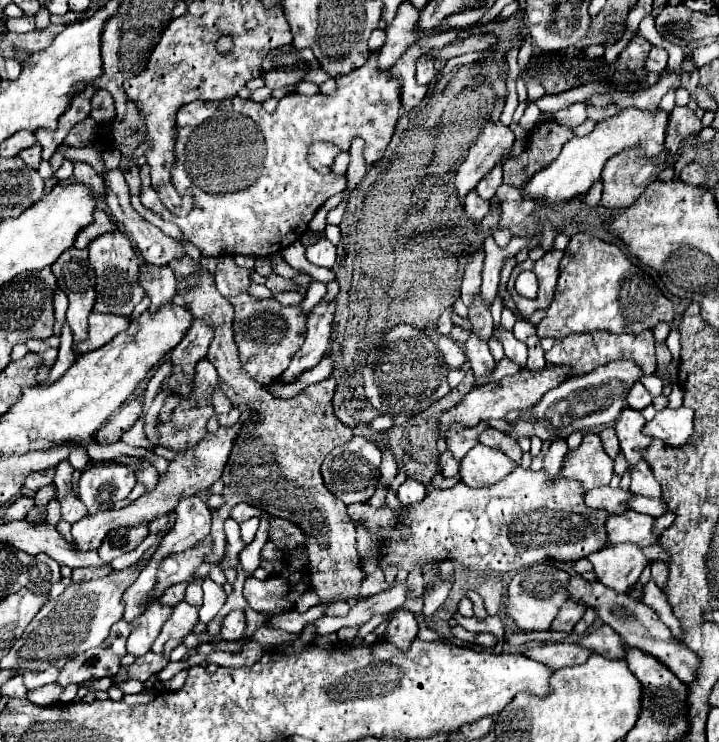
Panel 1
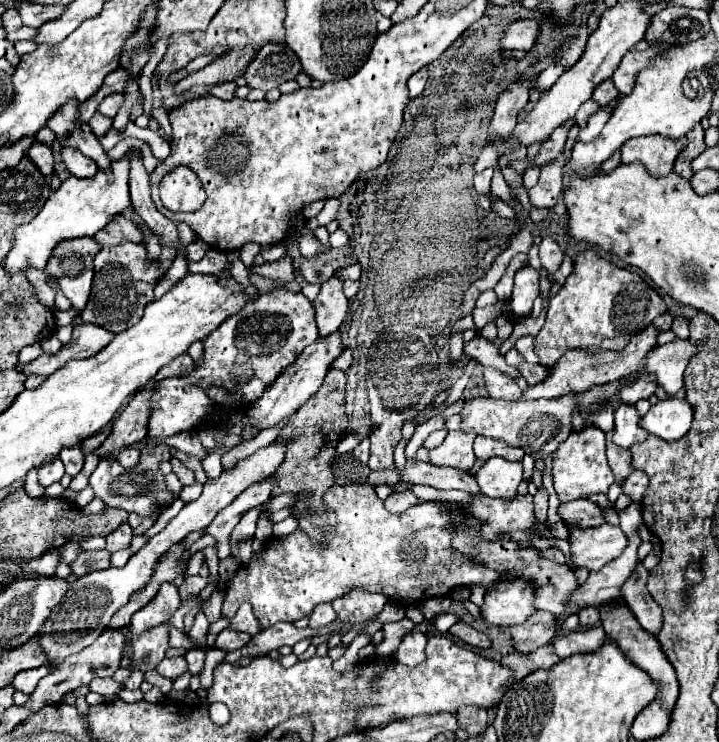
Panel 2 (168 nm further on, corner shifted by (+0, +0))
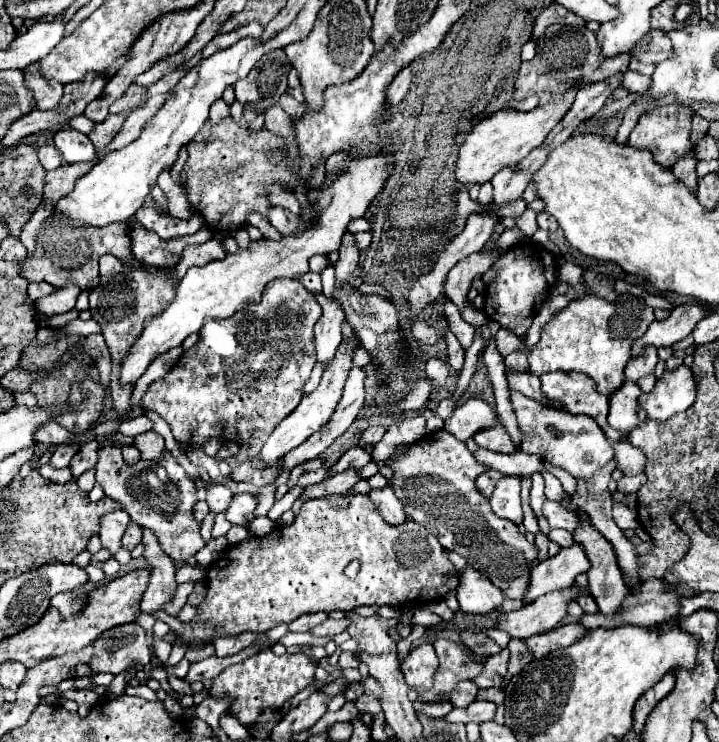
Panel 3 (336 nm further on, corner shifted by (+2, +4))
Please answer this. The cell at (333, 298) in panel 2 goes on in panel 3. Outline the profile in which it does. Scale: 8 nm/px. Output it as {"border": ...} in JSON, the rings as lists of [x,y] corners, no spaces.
{"border":[[[344,233],[342,237],[342,245],[340,245],[340,257],[338,261],[334,263],[334,269],[336,269],[336,283],[338,285],[344,285],[350,281],[350,275],[354,273],[356,265],[358,265],[358,259],[360,259],[360,253],[354,245],[354,237],[352,233]]]}

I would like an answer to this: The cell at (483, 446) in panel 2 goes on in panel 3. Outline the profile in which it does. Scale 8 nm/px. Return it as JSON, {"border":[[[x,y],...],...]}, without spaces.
{"border":[[[498,423],[490,429],[482,429],[480,433],[476,433],[474,441],[490,451],[498,451],[498,453],[514,453],[518,447],[512,443],[508,431]]]}

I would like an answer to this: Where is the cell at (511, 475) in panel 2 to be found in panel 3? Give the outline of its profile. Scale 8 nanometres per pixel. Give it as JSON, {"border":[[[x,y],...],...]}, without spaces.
{"border":[[[504,475],[504,477],[496,483],[496,489],[492,491],[490,505],[492,505],[492,511],[494,511],[498,517],[508,519],[508,521],[512,521],[512,523],[520,523],[520,521],[522,521],[520,477],[516,477],[516,475]]]}

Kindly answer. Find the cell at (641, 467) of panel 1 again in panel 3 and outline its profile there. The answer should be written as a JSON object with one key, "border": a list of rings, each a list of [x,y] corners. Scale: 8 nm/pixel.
{"border":[[[640,473],[640,475],[634,475],[634,477],[622,477],[620,481],[618,481],[618,491],[622,491],[622,493],[636,493],[640,487],[642,487],[642,483],[646,481],[646,475],[644,473]]]}

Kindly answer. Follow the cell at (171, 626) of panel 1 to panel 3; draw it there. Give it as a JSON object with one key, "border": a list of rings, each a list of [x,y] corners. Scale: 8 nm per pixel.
{"border":[[[126,623],[108,629],[94,641],[94,659],[90,661],[90,667],[94,673],[110,671],[118,675],[130,665],[144,667],[150,661],[152,649],[146,631],[138,623]]]}

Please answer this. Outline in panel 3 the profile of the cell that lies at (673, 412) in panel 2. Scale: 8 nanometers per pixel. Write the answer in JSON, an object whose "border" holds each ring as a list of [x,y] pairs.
{"border":[[[688,367],[666,371],[654,389],[640,397],[640,407],[648,413],[648,419],[666,421],[674,413],[682,413],[692,407],[696,399],[696,381]]]}

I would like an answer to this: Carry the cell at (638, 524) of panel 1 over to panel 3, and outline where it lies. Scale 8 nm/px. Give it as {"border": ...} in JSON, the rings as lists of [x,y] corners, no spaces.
{"border":[[[574,541],[570,547],[560,549],[558,555],[540,561],[532,569],[530,575],[532,581],[530,581],[528,595],[524,597],[524,603],[534,601],[538,595],[546,595],[550,591],[570,587],[576,575],[586,573],[588,569],[590,569],[590,561],[588,555],[584,553],[584,547]]]}

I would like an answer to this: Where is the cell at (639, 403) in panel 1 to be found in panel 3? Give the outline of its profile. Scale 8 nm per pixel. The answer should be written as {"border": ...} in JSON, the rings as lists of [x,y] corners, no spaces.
{"border":[[[654,347],[644,349],[644,353],[642,353],[640,357],[634,357],[634,359],[628,361],[628,365],[626,365],[626,369],[624,369],[624,381],[636,383],[640,377],[652,375],[656,363],[658,363],[656,349],[654,349]]]}

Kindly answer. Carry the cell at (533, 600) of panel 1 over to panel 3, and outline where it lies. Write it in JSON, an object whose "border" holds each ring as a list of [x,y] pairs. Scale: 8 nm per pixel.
{"border":[[[466,567],[460,575],[458,585],[458,603],[464,613],[474,615],[488,615],[490,611],[498,609],[504,603],[504,591],[496,587],[488,577],[476,573],[476,569]]]}

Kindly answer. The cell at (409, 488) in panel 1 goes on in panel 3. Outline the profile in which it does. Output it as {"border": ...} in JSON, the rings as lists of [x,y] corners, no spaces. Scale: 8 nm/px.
{"border":[[[388,485],[384,489],[372,489],[370,491],[370,499],[374,501],[374,505],[378,507],[382,519],[386,523],[398,525],[402,521],[406,521],[406,513],[404,513],[404,503],[394,495],[394,489]]]}

